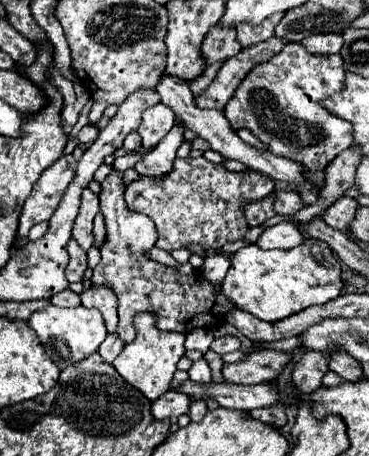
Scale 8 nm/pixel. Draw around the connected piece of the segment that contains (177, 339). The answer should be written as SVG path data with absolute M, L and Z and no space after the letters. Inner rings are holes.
M137 315L135 319L137 337L135 341L127 343L125 349L119 353L119 357L113 361L113 367L117 373L135 389L139 389L149 401L159 399L163 393L169 391L173 373L177 371L177 363L185 353L185 335L183 333L167 333L157 331L153 327L153 315Z

